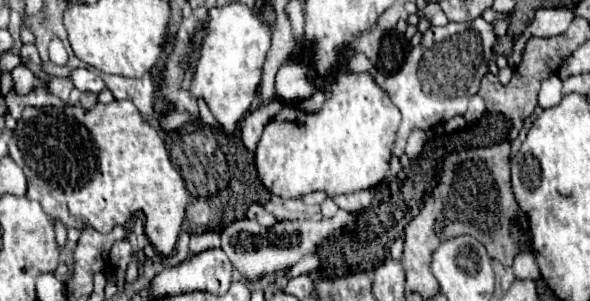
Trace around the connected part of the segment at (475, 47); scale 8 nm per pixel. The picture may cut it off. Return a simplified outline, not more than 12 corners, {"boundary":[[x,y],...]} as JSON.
{"boundary":[[484,18],[430,26],[382,88],[414,128],[466,112],[496,42]]}

